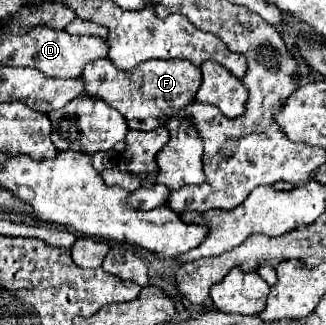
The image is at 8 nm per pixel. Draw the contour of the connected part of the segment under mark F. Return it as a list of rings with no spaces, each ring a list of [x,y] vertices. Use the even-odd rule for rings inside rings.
[[[103,58],[87,64],[81,78],[85,82],[85,94],[101,98],[119,110],[131,130],[155,130],[163,126],[163,114],[193,102],[201,86],[201,70],[189,60],[147,60],[135,70],[123,72],[115,68],[111,60]]]

